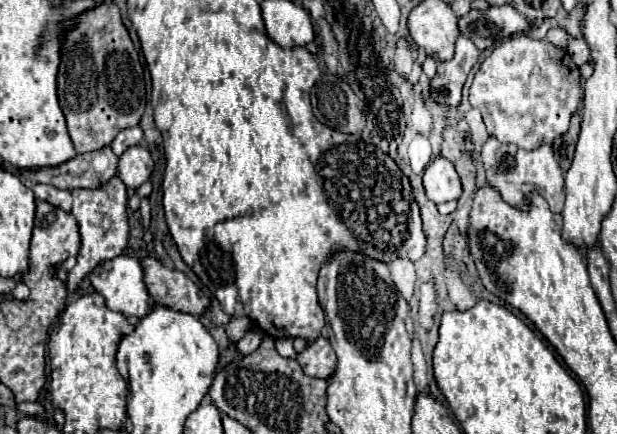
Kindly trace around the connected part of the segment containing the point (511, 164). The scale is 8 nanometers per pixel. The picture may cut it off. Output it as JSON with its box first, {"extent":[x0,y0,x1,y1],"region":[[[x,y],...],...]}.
{"extent":[480,138,564,214],"region":[[[488,138],[480,150],[480,156],[482,156],[482,166],[484,166],[484,180],[488,186],[492,186],[500,198],[518,208],[518,210],[528,210],[528,196],[532,192],[540,194],[550,210],[554,214],[560,214],[562,212],[562,206],[564,206],[564,176],[562,176],[562,170],[554,158],[554,152],[548,144],[528,152],[528,150],[522,150],[514,144],[500,144],[496,138]]]}

